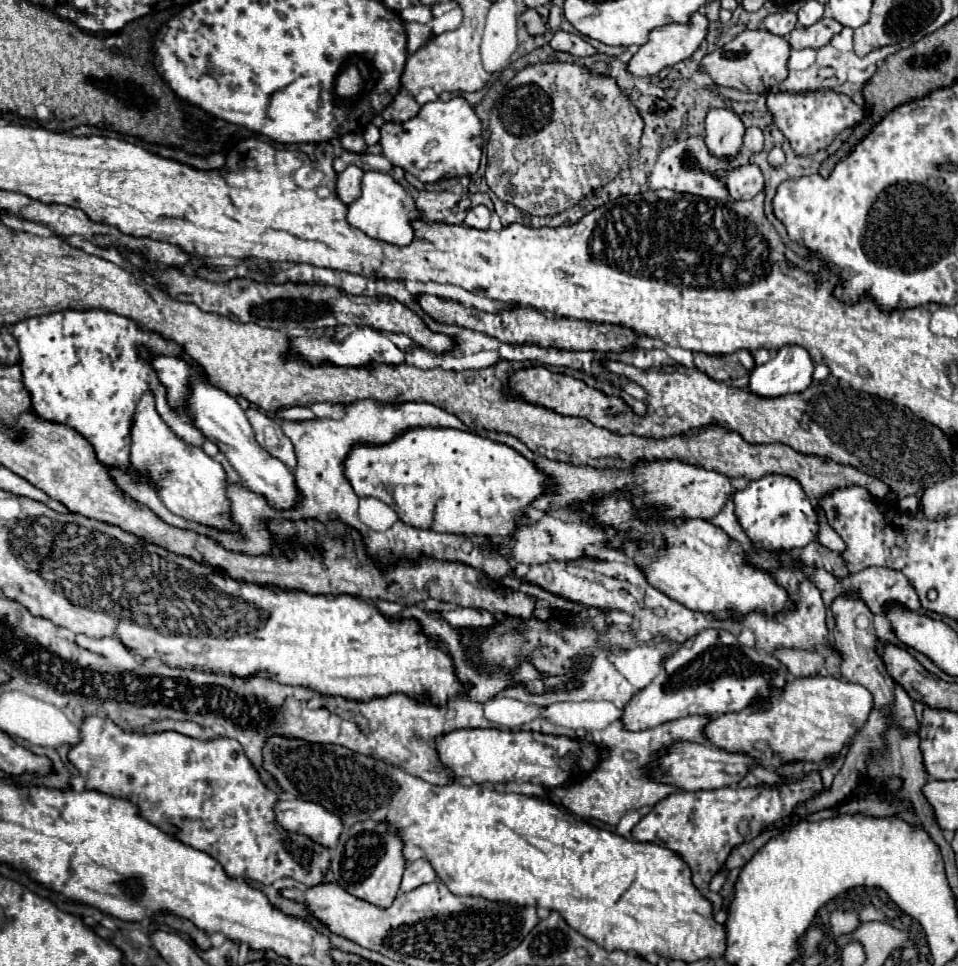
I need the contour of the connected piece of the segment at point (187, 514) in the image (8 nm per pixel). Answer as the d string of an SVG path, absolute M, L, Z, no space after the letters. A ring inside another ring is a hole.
M145 393L140 399L132 417L130 435L132 435L132 449L130 449L132 469L150 481L150 485L160 495L162 503L172 513L210 527L234 529L234 523L230 521L228 513L230 505L224 495L228 481L222 465L216 463L212 457L208 457L200 447L188 445L172 433L172 429L156 413L152 393Z

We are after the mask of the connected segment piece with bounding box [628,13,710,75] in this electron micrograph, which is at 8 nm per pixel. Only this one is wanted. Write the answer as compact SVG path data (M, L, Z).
M694 13L690 23L686 25L664 25L664 27L658 27L650 33L650 39L646 45L640 47L640 51L632 57L632 61L628 63L628 71L632 75L656 75L660 73L664 67L672 67L688 57L694 55L694 51L698 49L698 45L706 39L708 35L708 17L704 13Z

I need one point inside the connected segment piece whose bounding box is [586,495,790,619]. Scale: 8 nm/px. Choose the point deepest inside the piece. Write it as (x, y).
(693, 562)

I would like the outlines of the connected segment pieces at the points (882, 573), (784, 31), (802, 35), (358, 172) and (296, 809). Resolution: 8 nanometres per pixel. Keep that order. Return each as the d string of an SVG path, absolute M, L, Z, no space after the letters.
M792 559L792 565L794 569L800 569L808 581L812 581L816 587L820 587L820 593L822 593L822 599L824 603L830 607L832 601L836 597L858 597L862 599L868 609L874 613L874 615L884 615L888 603L900 603L902 607L908 607L908 611L916 611L916 613L922 613L922 607L918 609L920 601L918 601L918 595L916 591L910 587L908 579L900 573L900 571L894 571L894 569L886 569L886 567L868 567L856 575L848 575L844 579L832 575L830 571L826 569L818 569L818 567L812 567L812 565L804 565L800 559Z
M774 13L774 15L768 15L762 23L764 29L768 29L770 33L774 35L780 35L780 37L786 37L794 27L796 27L798 19L796 19L796 13Z
M820 19L818 23L810 25L810 27L796 27L790 35L788 35L788 43L792 45L792 49L804 49L804 47L812 47L812 49L820 49L826 43L830 43L830 39L834 35L838 35L842 31L842 25L834 19Z
M356 165L346 167L338 175L338 197L348 205L360 195L360 179L362 179L362 169Z
M302 799L278 801L276 821L286 831L304 833L324 847L336 847L344 829L344 823L336 813L320 807L318 803L308 803Z

